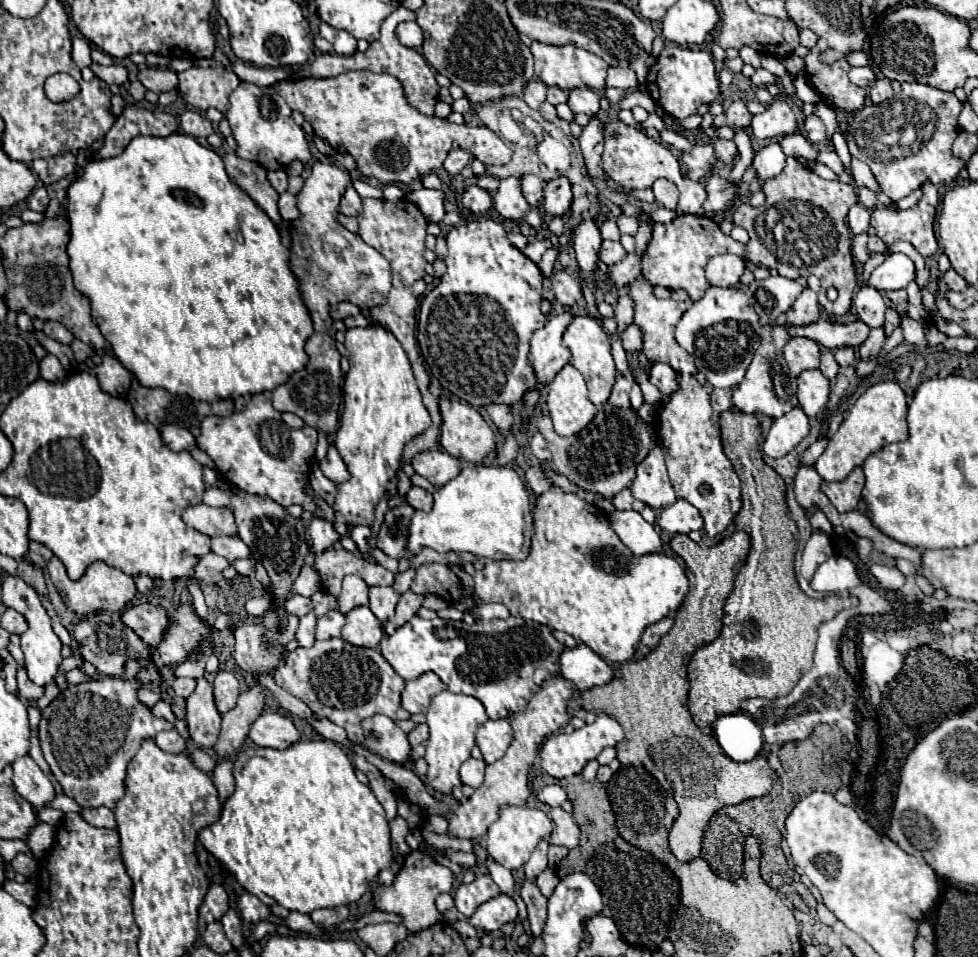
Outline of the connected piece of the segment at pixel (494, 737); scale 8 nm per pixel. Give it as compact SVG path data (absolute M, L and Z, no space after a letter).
M489 719L487 723L479 725L475 731L477 737L477 747L483 753L485 763L495 763L501 759L513 739L513 729L507 719Z

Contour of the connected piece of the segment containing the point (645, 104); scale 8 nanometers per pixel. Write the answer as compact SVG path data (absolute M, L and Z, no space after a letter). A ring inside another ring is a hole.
M640 91L633 92L626 95L624 99L619 103L619 107L621 110L632 109L634 106L643 107L648 113L655 112L656 103L649 96Z

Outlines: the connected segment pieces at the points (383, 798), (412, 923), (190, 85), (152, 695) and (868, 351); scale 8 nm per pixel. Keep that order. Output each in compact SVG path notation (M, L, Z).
M353 755L353 761L355 761L355 767L361 769L367 777L369 777L369 787L371 791L375 793L377 801L383 805L385 813L387 813L387 819L393 821L397 817L397 801L395 801L395 783L387 777L381 775L379 769L375 769L371 763L367 763L363 757L359 755Z
M411 851L405 857L405 863L403 863L401 871L397 873L395 881L391 885L377 885L373 889L371 903L379 911L399 915L403 919L403 925L409 931L417 933L417 931L423 931L423 929L427 929L433 923L439 923L443 919L443 915L435 907L435 899L441 893L451 891L451 885L453 885L453 873L447 867L435 863L425 851Z
M191 67L183 73L179 73L179 95L183 101L195 109L209 109L215 107L221 113L227 113L229 109L229 95L237 89L239 77L227 69L203 69L203 67Z
M141 687L137 695L139 695L139 701L141 701L141 703L145 703L147 707L153 707L157 701L167 701L167 703L173 703L173 697L171 697L167 691L153 691L153 689Z
M879 327L879 329L871 329L867 341L859 347L859 357L861 357L863 361L875 359L875 357L879 355L883 343L885 343L885 333L883 333L883 329L881 329L881 327Z

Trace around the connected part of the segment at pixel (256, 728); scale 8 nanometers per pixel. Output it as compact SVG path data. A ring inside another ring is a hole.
M263 713L251 723L249 739L259 747L287 749L291 743L299 741L299 731L287 717L279 713Z

